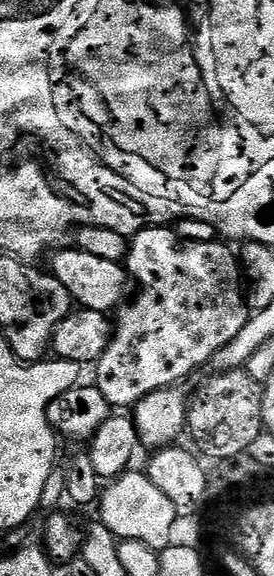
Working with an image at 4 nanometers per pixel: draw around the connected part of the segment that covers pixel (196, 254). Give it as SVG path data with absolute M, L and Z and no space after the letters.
M169 225L145 227L142 231L138 232L137 235L128 240L127 270L130 275L132 275L134 284L136 284L139 290L132 296L128 306L121 312L126 311L123 312L118 319L115 319L113 339L109 343L109 348L103 353L103 357L98 359L95 364L95 370L97 370L95 386L103 393L103 397L109 402L110 408L136 408L137 403L143 401L143 397L147 397L156 391L162 391L165 387L172 387L180 384L180 379L185 379L188 375L195 374L200 367L206 366L208 368L210 364L212 364L215 355L227 345L231 345L231 341L235 341L235 337L239 337L243 325L247 325L251 312L246 292L243 290L243 272L238 256L235 254L235 251L232 251L229 247L224 247L224 245L229 246L221 241L193 243L190 239L182 239L181 236L177 234L176 230Z

